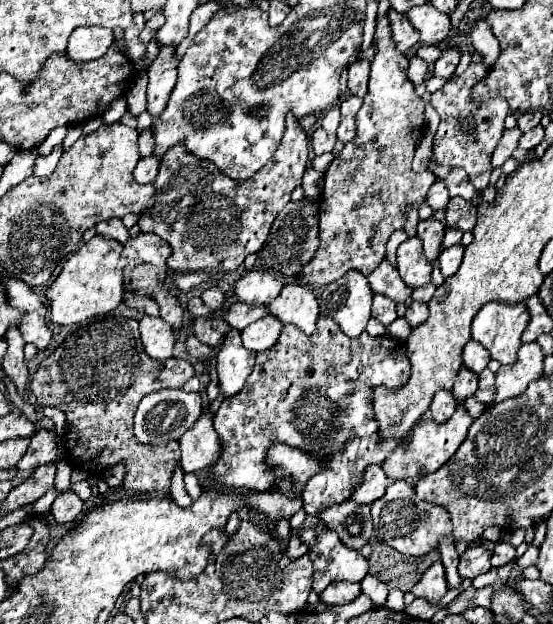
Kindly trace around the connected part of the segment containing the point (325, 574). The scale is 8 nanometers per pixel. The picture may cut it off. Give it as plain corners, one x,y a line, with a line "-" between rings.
317,530
317,542
309,548
309,558
315,566
315,592
323,592
331,582
339,580
361,582
369,570
367,558
357,550
347,548
337,532
331,530

